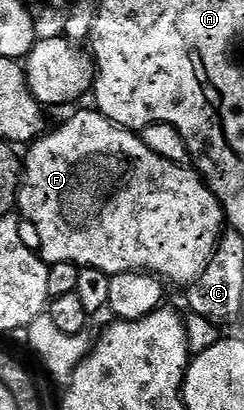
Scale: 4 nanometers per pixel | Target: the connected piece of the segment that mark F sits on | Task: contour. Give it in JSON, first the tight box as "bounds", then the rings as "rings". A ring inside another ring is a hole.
{"bounds":[16,110,224,286],"rings":[[[97,110],[78,112],[49,132],[33,141],[30,153],[25,153],[16,205],[38,235],[42,259],[49,265],[77,264],[79,268],[104,270],[110,277],[125,272],[149,273],[181,286],[194,284],[224,231],[222,205],[197,171],[152,154],[137,131],[121,128]]]}

